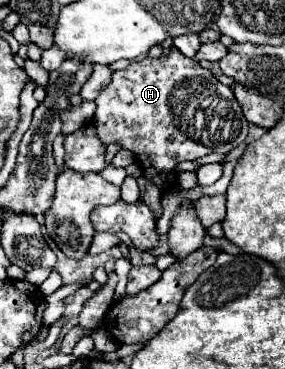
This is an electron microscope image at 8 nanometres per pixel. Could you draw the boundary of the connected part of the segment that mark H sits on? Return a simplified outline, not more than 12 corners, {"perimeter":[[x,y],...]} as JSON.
{"perimeter":[[173,48],[113,72],[95,128],[159,190],[247,138],[233,90]]}

